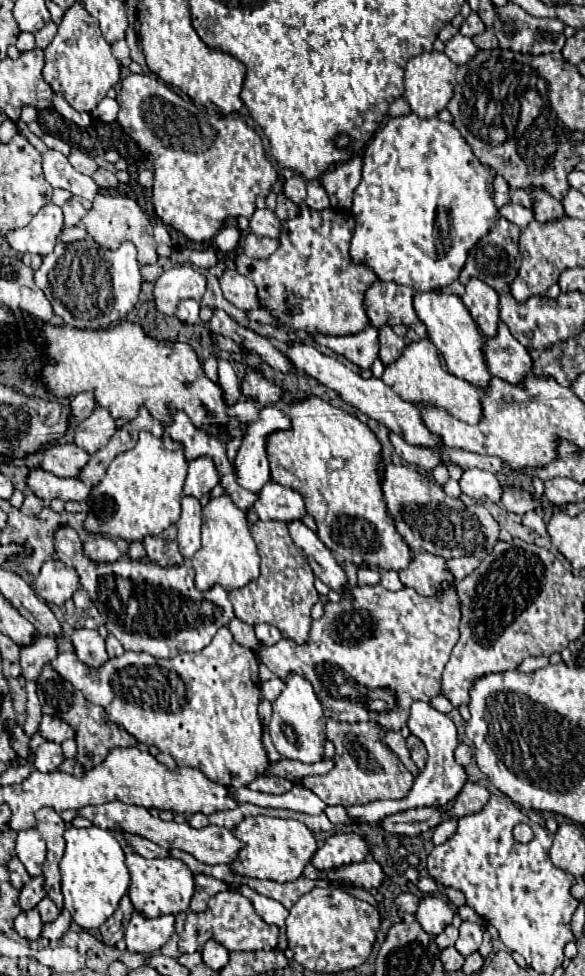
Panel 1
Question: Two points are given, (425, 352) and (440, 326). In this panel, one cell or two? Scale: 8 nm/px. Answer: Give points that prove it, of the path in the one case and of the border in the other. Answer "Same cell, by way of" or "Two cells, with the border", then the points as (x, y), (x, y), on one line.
Two cells, with the border (428, 339), (435, 344), (443, 364), (453, 376), (466, 380), (469, 384), (478, 386), (484, 391)

